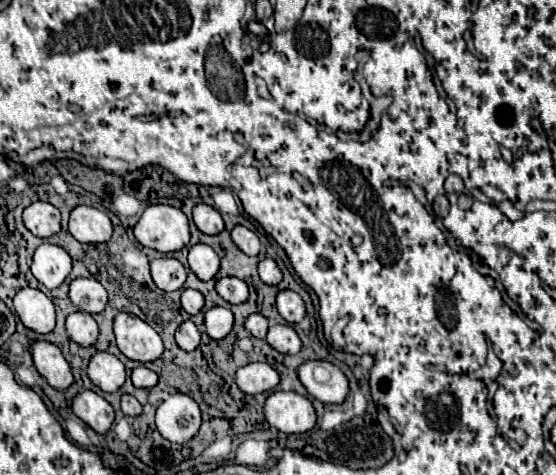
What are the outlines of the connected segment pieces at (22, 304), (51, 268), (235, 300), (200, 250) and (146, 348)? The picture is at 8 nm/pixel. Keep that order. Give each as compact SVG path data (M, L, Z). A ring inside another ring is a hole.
M20 288L14 294L14 310L22 324L38 334L48 334L56 326L54 304L36 288Z
M40 244L32 256L30 266L34 278L46 288L58 288L72 270L72 260L62 246Z
M218 278L214 284L214 290L218 292L220 298L224 298L230 304L242 304L248 300L248 286L244 286L244 282L240 282L240 278Z
M194 244L188 250L188 266L200 280L212 280L220 268L220 258L208 244Z
M120 312L114 318L114 336L120 352L136 362L150 362L162 356L162 338L144 320L130 312Z

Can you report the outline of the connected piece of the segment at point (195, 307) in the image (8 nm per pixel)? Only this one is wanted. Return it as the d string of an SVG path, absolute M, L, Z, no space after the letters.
M186 288L182 292L182 298L180 298L180 304L182 308L188 312L188 314L198 314L204 306L204 296L198 292L198 290L192 290L192 288Z

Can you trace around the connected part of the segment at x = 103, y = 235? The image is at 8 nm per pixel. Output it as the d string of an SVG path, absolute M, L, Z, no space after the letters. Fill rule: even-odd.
M76 206L68 218L68 230L78 242L108 242L112 236L112 222L104 212L96 208Z

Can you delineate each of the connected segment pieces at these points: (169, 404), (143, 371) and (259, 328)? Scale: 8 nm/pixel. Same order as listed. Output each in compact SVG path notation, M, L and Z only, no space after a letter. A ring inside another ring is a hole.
M170 394L156 410L158 432L174 442L186 444L200 430L200 408L186 394Z
M136 366L132 370L130 378L132 378L132 384L136 388L152 388L152 386L158 384L158 374L152 372L152 370L148 370L146 366Z
M250 314L244 322L244 328L256 338L264 338L264 334L268 332L268 320L262 314Z

